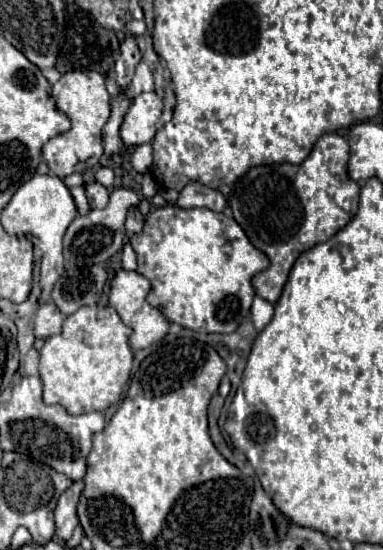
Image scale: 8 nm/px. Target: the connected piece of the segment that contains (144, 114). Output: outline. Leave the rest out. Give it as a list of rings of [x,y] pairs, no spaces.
[[[151,91],[151,93],[139,93],[121,125],[121,139],[125,145],[141,145],[149,143],[155,137],[157,121],[161,119],[163,111],[163,99]]]

